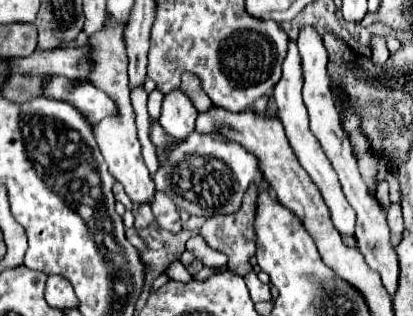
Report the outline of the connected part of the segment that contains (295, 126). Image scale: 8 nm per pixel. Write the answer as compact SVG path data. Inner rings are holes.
M289 40L289 50L287 50L285 60L283 60L283 76L273 86L273 98L275 98L275 104L277 104L277 114L279 114L279 120L281 120L283 128L285 128L285 134L287 134L287 140L293 146L293 150L295 150L301 166L305 168L305 172L311 176L311 180L317 184L317 188L323 194L323 200L325 200L325 204L329 206L329 212L331 212L333 226L341 234L353 236L355 234L355 210L345 200L345 194L341 190L341 184L337 180L337 174L335 174L333 166L331 166L329 158L325 156L319 140L309 130L309 118L307 118L307 108L303 104L303 98L301 98L301 88L303 88L301 56L299 56L299 50L297 50L297 42L295 40Z

